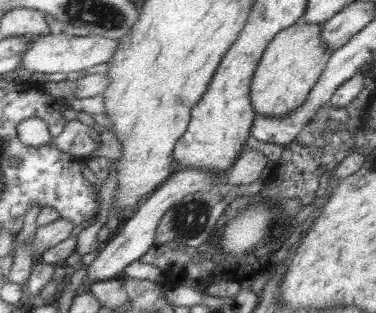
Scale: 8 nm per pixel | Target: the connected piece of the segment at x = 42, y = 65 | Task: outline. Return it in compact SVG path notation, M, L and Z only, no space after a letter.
M49 32L44 35L35 35L35 37L31 37L31 43L21 55L21 66L27 71L45 75L56 72L67 74L67 72L85 71L89 66L95 66L95 64L101 64L101 62L107 63L111 55L115 53L117 43L119 43L118 39L96 34L75 36Z

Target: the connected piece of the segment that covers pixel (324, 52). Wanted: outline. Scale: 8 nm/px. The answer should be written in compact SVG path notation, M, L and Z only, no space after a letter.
M303 18L281 29L265 47L253 71L249 85L249 100L255 114L281 118L303 104L307 92L317 82L332 51L321 42L321 25L307 24Z

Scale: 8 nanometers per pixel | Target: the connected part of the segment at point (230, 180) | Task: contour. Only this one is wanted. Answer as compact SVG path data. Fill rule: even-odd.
M243 149L240 156L234 159L231 169L226 173L224 183L232 186L247 185L260 179L260 174L266 166L264 155L250 149Z

